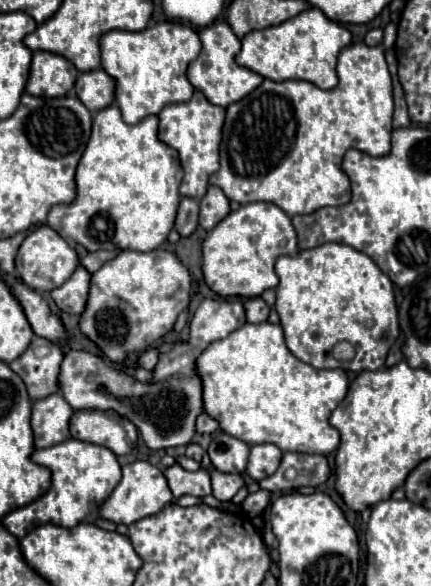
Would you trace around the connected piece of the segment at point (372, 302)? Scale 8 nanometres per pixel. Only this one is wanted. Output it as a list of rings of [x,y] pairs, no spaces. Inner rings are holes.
[[[326,243],[316,249],[300,251],[296,257],[278,257],[276,275],[280,277],[280,285],[276,289],[276,311],[280,315],[280,323],[284,327],[288,349],[304,363],[310,363],[316,369],[380,369],[386,361],[388,349],[398,339],[398,308],[394,301],[394,285],[392,281],[378,269],[378,265],[364,253],[352,249],[342,243]],[[338,341],[348,341],[356,347],[356,357],[348,363],[340,363],[332,357],[332,347]]]

